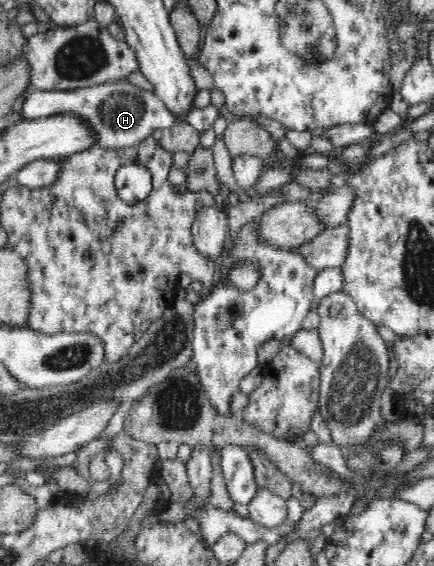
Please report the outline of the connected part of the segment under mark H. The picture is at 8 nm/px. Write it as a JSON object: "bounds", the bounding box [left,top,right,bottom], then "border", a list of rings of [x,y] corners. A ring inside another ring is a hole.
{"bounds":[20,80,179,146],"border":[[[128,80],[114,84],[95,85],[94,88],[75,90],[36,90],[30,88],[28,97],[20,104],[20,112],[26,120],[49,118],[59,113],[76,113],[90,119],[95,127],[100,127],[101,146],[131,146],[141,139],[150,137],[156,129],[162,131],[175,125],[179,114],[167,109],[165,104],[151,91],[143,91]]]}

